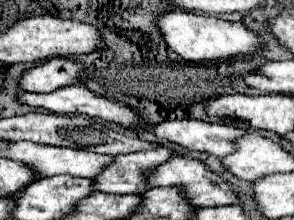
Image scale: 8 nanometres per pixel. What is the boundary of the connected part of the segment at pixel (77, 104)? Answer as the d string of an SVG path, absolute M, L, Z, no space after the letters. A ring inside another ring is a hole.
M62 86L54 92L40 92L40 94L28 94L28 92L18 92L16 100L20 104L32 106L32 108L46 108L54 114L86 114L90 118L102 118L116 122L120 126L134 128L134 124L140 124L136 114L114 100L96 96L84 86Z

